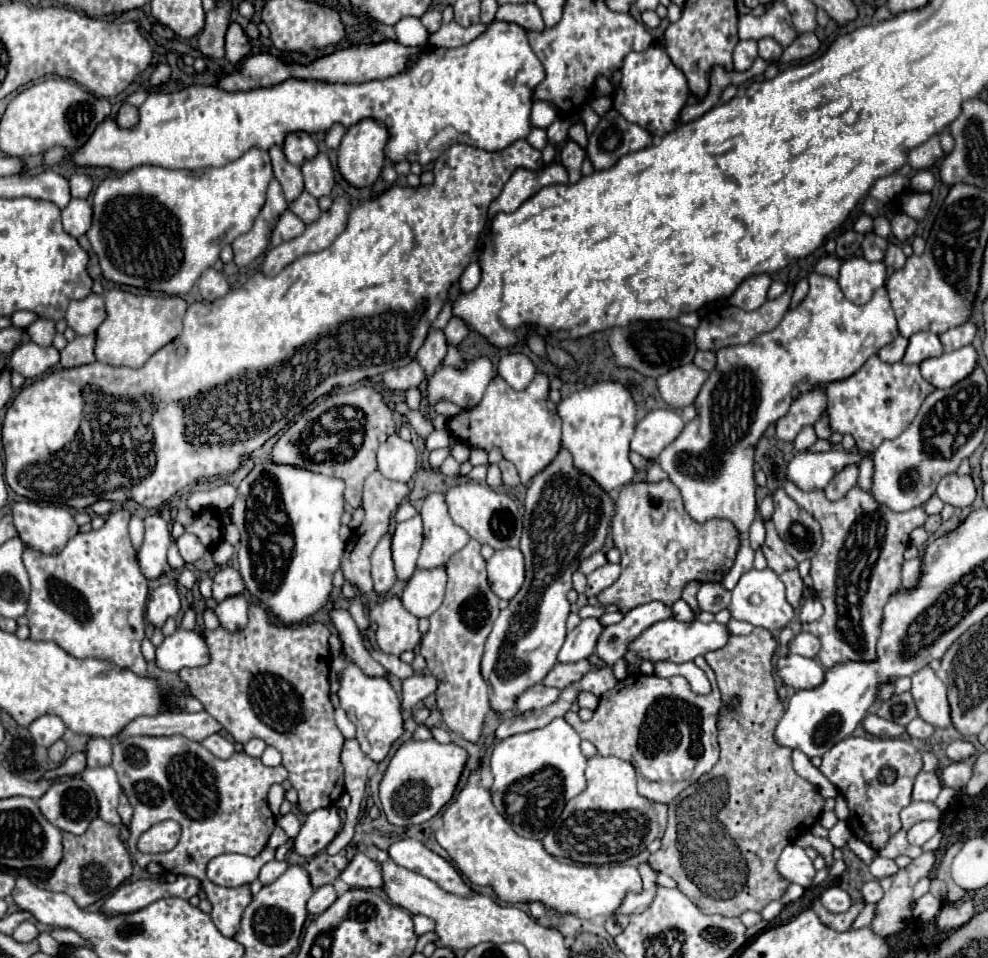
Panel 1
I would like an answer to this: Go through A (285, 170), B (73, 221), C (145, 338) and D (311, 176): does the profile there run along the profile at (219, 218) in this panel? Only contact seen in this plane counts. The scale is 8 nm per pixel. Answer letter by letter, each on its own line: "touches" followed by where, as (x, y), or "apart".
A: touches (270, 163)
B: touches (91, 216)
C: touches (172, 295)
D: apart

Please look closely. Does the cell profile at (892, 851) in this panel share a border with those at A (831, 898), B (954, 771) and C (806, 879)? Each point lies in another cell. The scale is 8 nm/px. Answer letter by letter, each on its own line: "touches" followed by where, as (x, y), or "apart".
A: apart
B: apart
C: apart

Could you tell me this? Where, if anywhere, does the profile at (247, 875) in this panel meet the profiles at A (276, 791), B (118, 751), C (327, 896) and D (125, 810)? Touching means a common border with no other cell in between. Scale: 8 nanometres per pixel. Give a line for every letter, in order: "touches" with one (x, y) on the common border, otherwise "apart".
A: apart
B: touches (228, 853)
C: apart
D: apart

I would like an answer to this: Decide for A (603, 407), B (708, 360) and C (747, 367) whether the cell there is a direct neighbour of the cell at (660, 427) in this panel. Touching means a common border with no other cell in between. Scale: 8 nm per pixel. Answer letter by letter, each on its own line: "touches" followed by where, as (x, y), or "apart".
A: touches (633, 436)
B: apart
C: touches (671, 442)

